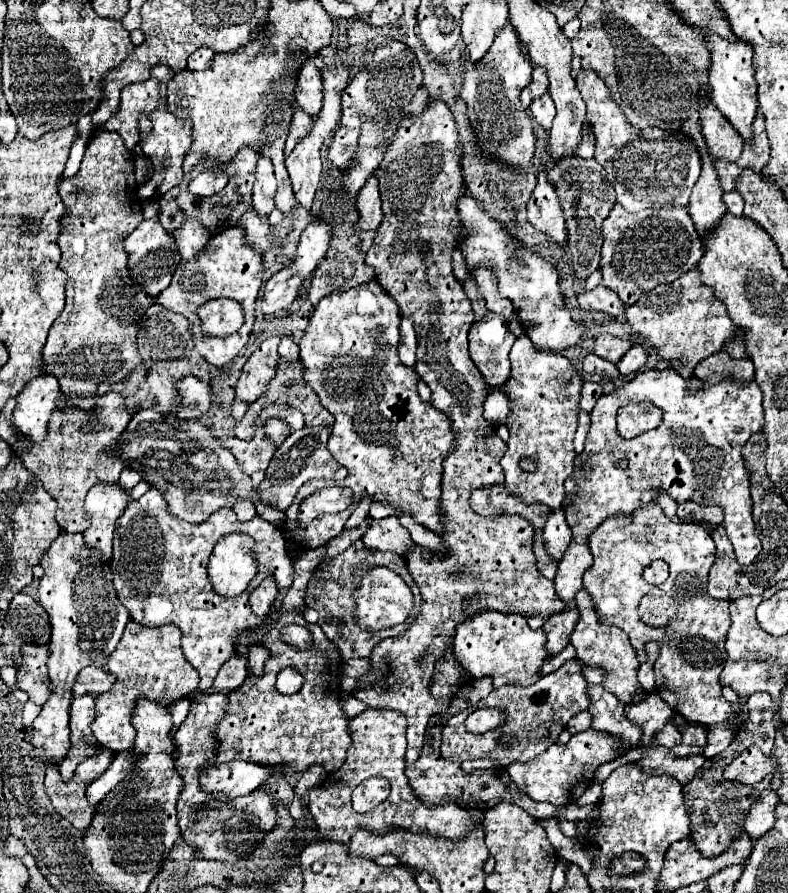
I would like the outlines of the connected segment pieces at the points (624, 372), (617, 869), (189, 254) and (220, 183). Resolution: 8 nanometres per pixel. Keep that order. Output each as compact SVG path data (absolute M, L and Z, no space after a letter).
M634 345L622 359L620 359L620 363L616 363L616 367L618 367L618 371L620 371L620 375L622 377L630 377L630 375L634 375L636 371L640 371L642 367L644 367L644 363L646 363L646 349L642 347L642 345Z
M634 851L625 852L612 861L609 873L612 876L624 876L633 873L638 875L640 871L644 871L644 867L646 867L646 863L644 863L642 855L636 855Z
M186 219L184 225L172 233L172 237L178 243L182 259L188 261L204 251L206 243L210 241L210 231L202 223L198 223L196 219Z
M206 169L192 179L188 191L196 197L208 197L217 193L217 188L226 187L228 177L222 169Z

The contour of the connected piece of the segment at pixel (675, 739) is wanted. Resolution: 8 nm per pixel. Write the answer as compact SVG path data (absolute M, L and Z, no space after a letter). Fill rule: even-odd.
M672 719L666 723L666 727L664 727L660 733L656 733L656 745L662 745L662 747L672 749L672 747L678 745L680 741L682 741L682 735L680 735L680 731L676 729L676 725L674 725Z

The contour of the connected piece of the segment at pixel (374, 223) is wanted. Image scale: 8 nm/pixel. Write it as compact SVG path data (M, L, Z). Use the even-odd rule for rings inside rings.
M370 175L356 197L356 231L374 231L382 223L382 209L380 209L380 195L378 195L378 179Z

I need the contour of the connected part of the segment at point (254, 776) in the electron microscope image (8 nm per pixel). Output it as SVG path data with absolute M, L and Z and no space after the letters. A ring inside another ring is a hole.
M230 761L230 763L214 763L212 767L204 767L204 771L200 773L200 787L202 791L210 793L210 795L226 795L226 799L236 799L240 795L248 795L250 791L254 791L270 773L282 773L284 769L280 767L264 767L264 765L256 765L256 763L246 763L246 761Z

